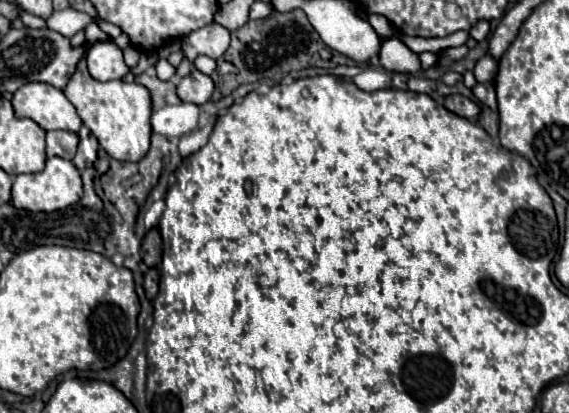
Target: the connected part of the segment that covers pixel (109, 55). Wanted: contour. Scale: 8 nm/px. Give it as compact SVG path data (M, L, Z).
M95 43L89 49L87 69L97 81L121 79L129 73L129 67L123 59L123 51L115 43Z

